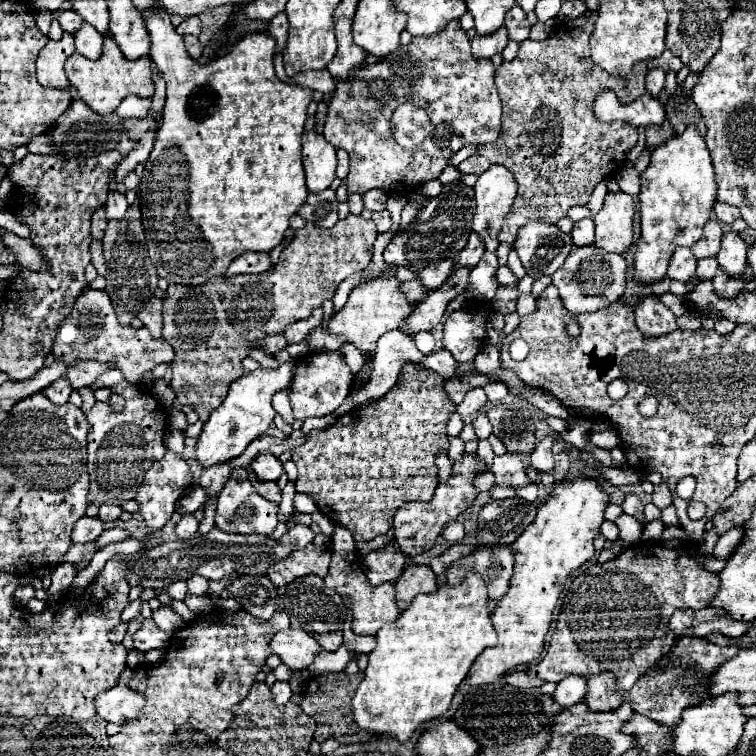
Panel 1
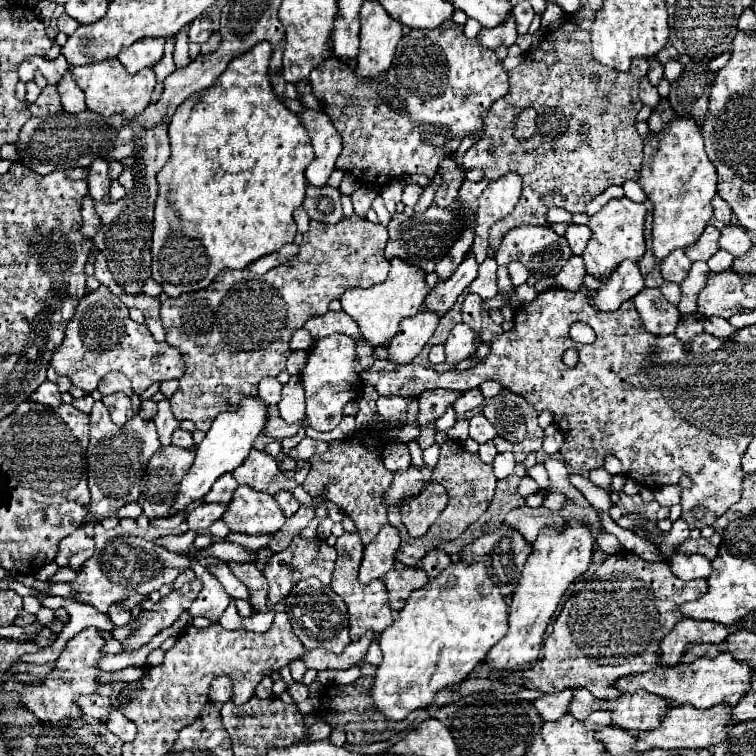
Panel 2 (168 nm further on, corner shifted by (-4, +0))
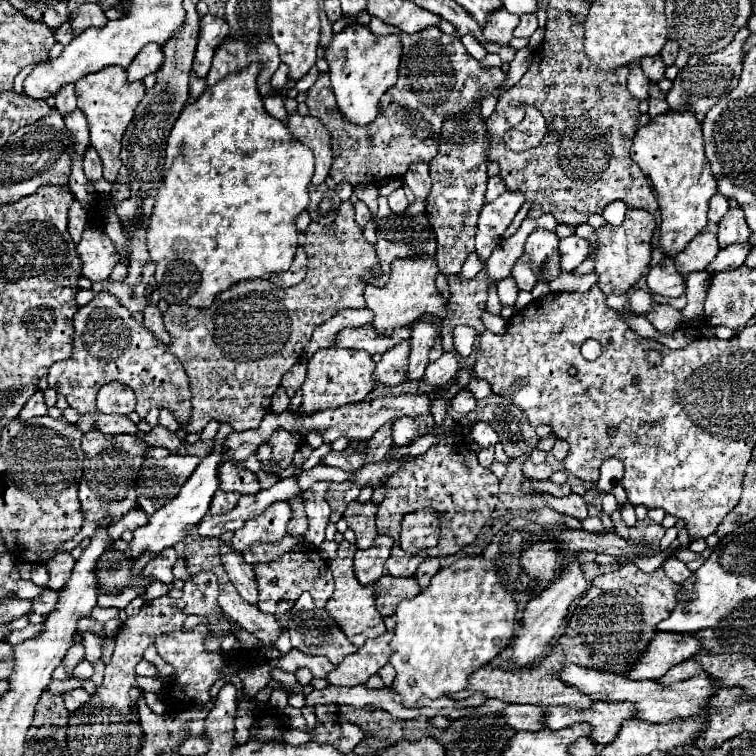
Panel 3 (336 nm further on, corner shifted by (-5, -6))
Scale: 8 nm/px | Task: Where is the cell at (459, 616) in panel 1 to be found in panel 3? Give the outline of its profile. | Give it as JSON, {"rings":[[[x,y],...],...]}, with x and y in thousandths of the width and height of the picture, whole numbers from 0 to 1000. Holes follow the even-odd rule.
{"rings":[[[636,735],[610,738],[591,751],[583,751],[583,757],[573,762],[570,772],[562,780],[557,780],[549,791],[528,796],[525,802],[525,828],[517,847],[522,862],[515,870],[525,892],[517,913],[533,923],[536,937],[546,937],[560,921],[581,923],[612,913],[628,886],[642,881],[665,857],[671,857],[681,836],[681,810],[684,799],[676,786],[660,772],[652,741],[642,741]]]}

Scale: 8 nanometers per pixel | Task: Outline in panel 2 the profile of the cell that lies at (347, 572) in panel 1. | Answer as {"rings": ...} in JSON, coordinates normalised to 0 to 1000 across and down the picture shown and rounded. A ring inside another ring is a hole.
{"rings":[[[455,704],[447,717],[444,717],[444,728],[447,728],[447,741],[444,741],[444,751],[439,759],[439,770],[437,778],[458,796],[460,804],[460,825],[463,825],[463,844],[466,847],[476,847],[476,841],[484,833],[495,833],[495,836],[505,836],[508,831],[513,831],[521,817],[519,817],[519,807],[513,799],[513,786],[505,770],[489,770],[489,772],[476,772],[474,767],[474,749],[479,743],[479,717],[474,704],[471,706],[460,706]]]}

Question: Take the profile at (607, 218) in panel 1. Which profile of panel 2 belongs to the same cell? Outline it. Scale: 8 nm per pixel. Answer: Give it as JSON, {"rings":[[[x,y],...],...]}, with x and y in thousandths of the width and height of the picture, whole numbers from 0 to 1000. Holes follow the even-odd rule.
{"rings":[[[831,262],[807,265],[791,283],[780,286],[778,302],[783,304],[783,312],[770,333],[775,360],[791,370],[799,370],[804,368],[804,362],[810,362],[810,357],[815,357],[815,352],[820,352],[823,344],[844,347],[854,333],[852,291],[854,291],[854,272],[841,270]]]}

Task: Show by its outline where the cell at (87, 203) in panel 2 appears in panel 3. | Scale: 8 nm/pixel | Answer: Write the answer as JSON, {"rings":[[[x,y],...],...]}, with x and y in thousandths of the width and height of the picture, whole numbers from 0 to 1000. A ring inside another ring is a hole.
{"rings":[[[97,265],[94,275],[91,275],[91,307],[94,307],[94,315],[97,315],[99,320],[107,317],[110,304],[112,304],[115,296],[118,296],[115,278],[104,270],[104,265]]]}

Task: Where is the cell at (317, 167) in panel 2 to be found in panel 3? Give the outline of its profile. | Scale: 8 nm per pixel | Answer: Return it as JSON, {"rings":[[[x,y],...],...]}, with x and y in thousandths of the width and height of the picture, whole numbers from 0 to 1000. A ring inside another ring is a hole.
{"rings":[[[396,151],[382,153],[380,169],[388,175],[388,180],[396,188],[401,188],[414,201],[414,206],[417,206],[414,243],[427,243],[430,235],[435,233],[435,225],[440,217],[435,172],[417,153],[396,153]]]}

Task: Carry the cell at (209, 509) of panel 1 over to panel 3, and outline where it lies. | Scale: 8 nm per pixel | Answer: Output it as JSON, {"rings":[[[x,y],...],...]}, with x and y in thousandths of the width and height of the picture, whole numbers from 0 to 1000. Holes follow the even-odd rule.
{"rings":[[[287,648],[282,661],[279,661],[279,672],[276,672],[276,680],[292,680],[298,675],[306,675],[316,661],[316,653],[311,651],[295,651],[295,648]]]}

